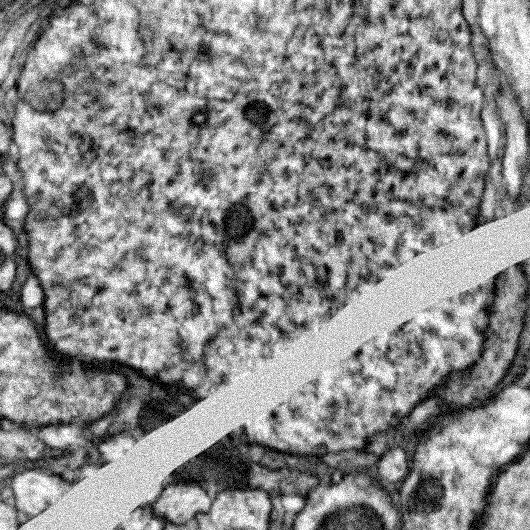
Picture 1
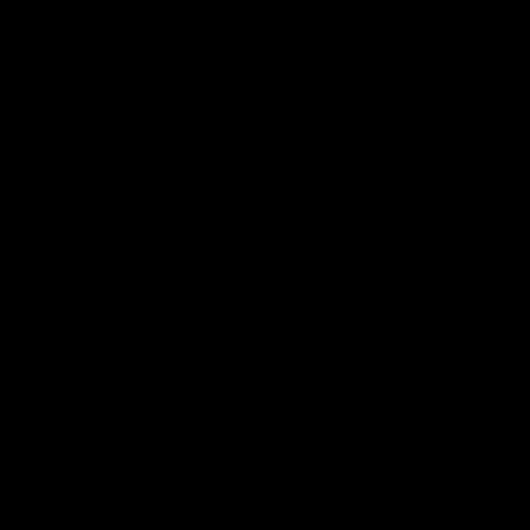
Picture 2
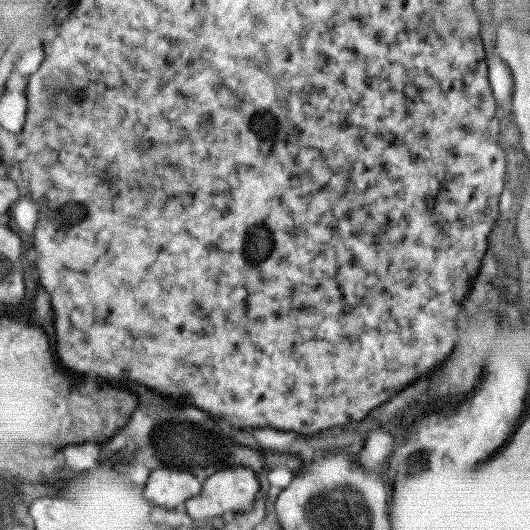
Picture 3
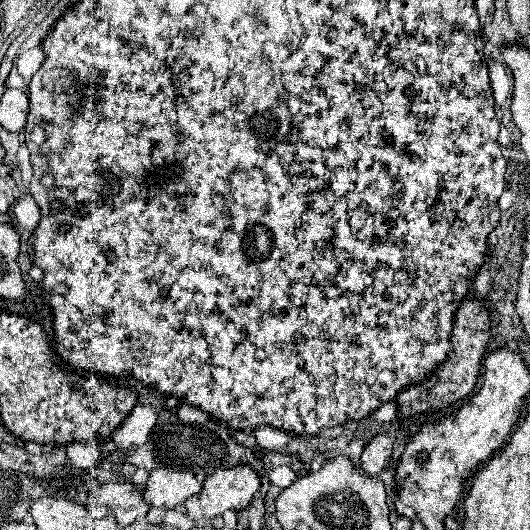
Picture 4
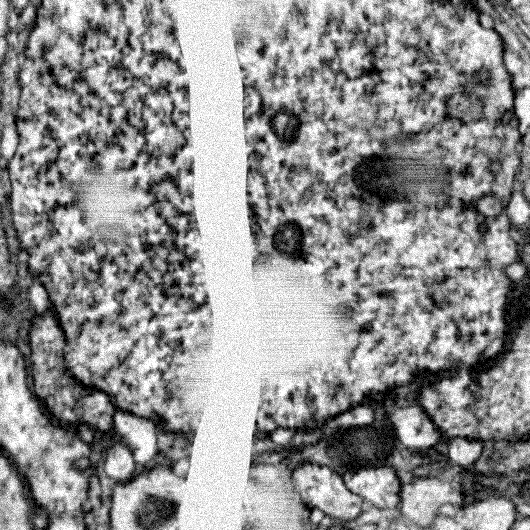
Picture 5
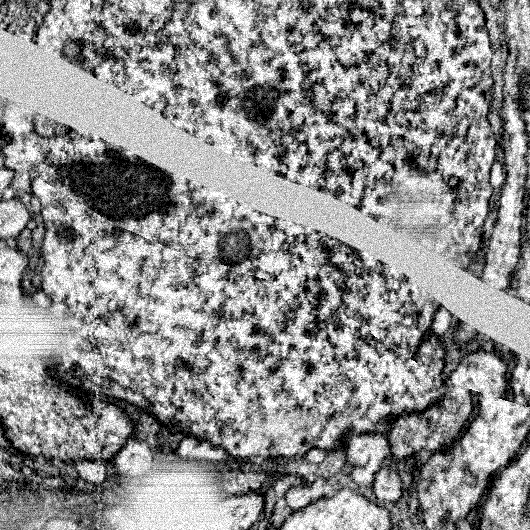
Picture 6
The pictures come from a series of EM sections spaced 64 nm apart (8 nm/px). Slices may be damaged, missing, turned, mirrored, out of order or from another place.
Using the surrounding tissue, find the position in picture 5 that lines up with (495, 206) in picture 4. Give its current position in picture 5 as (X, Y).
(18, 206)

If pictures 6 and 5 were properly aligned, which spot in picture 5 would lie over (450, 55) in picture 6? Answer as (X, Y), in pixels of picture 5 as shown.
(59, 82)

